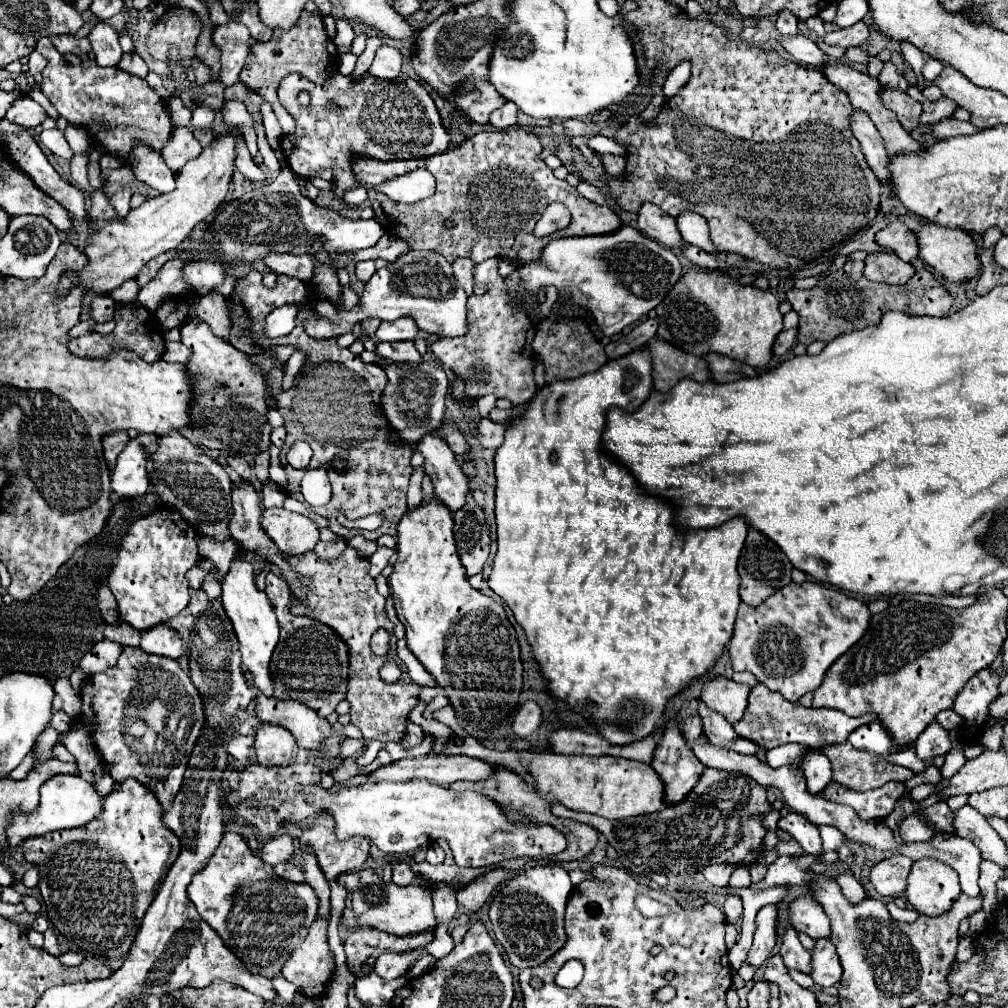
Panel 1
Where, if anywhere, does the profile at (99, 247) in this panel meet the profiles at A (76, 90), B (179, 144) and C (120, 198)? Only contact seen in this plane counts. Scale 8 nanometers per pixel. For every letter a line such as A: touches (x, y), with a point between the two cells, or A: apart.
A: touches (84, 129)
B: touches (188, 160)
C: touches (116, 210)

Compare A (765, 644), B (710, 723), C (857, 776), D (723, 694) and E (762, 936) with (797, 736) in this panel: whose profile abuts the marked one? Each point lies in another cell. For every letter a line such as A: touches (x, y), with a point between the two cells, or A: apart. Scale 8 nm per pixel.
A: touches (778, 693)
B: touches (744, 738)
C: touches (832, 743)
D: touches (745, 708)
E: apart

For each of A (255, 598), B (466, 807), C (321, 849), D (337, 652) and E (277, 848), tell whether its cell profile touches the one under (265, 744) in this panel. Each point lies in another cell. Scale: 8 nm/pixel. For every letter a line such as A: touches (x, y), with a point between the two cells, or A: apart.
A: apart
B: touches (271, 765)
C: apart
D: apart
E: apart

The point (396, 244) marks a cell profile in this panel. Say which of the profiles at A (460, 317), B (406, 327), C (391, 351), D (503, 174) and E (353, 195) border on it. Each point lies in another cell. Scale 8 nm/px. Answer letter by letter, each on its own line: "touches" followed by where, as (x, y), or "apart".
A: touches (398, 257)
B: apart
C: apart
D: touches (401, 238)
E: apart

